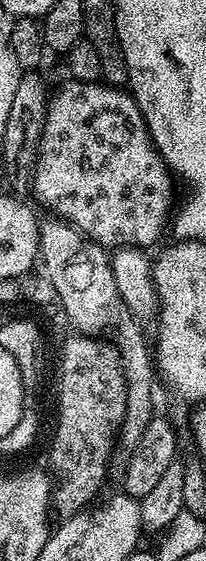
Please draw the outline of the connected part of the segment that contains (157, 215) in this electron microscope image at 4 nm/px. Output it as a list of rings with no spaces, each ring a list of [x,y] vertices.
[[[69,79],[68,84],[64,84],[60,89],[51,93],[48,102],[48,113],[42,126],[40,135],[40,148],[36,151],[36,165],[32,171],[31,195],[36,195],[46,207],[49,208],[53,217],[62,219],[67,224],[72,224],[84,236],[89,236],[93,242],[99,244],[105,250],[115,250],[117,248],[142,248],[151,249],[151,244],[159,238],[170,224],[170,217],[174,212],[174,200],[172,204],[172,184],[174,177],[164,165],[164,160],[160,157],[160,151],[152,144],[152,135],[148,133],[146,122],[138,110],[136,100],[131,91],[120,86],[113,86],[107,82],[85,82],[83,80]]]

